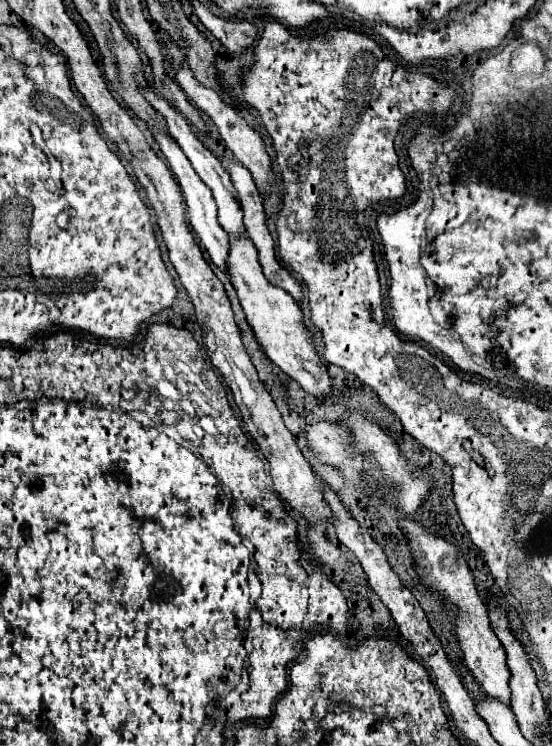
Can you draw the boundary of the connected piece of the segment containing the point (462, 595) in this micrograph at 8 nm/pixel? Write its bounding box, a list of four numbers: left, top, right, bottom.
[400,521,512,707]

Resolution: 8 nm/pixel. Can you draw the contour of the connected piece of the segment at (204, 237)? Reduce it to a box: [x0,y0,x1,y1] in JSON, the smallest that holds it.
[150,125,228,273]

